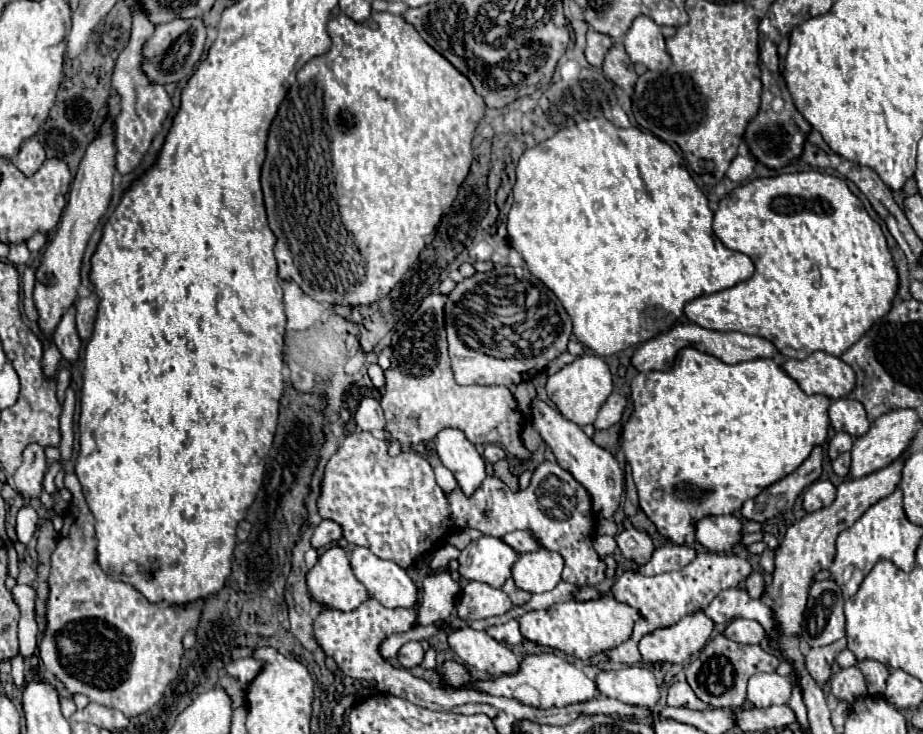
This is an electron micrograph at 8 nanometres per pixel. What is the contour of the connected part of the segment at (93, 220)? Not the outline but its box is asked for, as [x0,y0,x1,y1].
[33,93,121,339]

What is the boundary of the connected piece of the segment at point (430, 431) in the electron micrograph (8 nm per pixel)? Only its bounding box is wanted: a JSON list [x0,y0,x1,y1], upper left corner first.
[381,293,531,457]

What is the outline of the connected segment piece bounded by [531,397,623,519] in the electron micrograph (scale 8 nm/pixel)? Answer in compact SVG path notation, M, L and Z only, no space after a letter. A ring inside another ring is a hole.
M539 397L533 399L533 427L543 437L543 441L551 447L553 455L557 457L557 463L567 469L591 495L593 499L593 511L599 517L611 519L615 509L619 507L619 497L623 493L623 471L619 461L605 451L603 447L595 445L579 425L573 421L567 421L559 411L551 409L547 403L543 403Z

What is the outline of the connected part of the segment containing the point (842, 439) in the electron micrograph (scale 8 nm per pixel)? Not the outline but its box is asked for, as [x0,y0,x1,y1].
[829,433,853,459]

